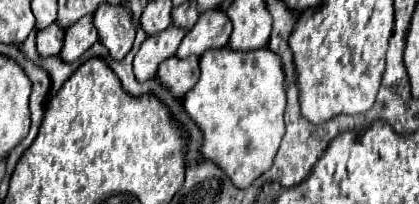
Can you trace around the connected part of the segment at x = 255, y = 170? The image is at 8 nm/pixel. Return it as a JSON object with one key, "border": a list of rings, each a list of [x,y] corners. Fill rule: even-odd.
{"border":[[[229,46],[201,56],[201,76],[185,94],[183,108],[203,130],[203,156],[213,160],[239,188],[247,188],[271,168],[283,138],[285,74],[279,56],[267,46],[237,52]]]}

